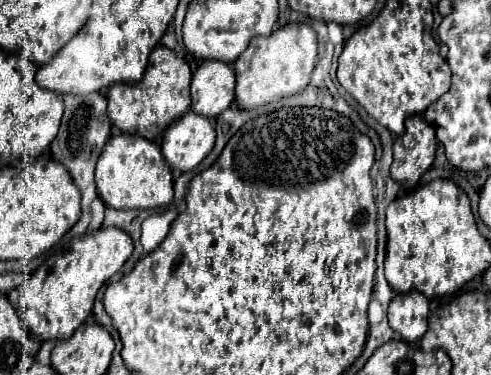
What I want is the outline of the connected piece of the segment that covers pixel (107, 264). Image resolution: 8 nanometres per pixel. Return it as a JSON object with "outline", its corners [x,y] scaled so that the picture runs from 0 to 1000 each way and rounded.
{"outline":[[[204,608],[191,619],[175,619],[171,629],[159,629],[147,640],[143,661],[134,672],[126,672],[126,683],[110,683],[102,693],[94,693],[57,752],[49,752],[37,768],[37,805],[33,805],[33,827],[41,832],[45,859],[53,864],[53,875],[81,907],[134,907],[151,891],[151,880],[171,864],[171,853],[183,843],[187,816],[191,816],[191,795],[204,773],[204,763],[224,747],[261,693],[261,683],[269,677],[269,640],[257,619],[248,619],[244,608]]]}

